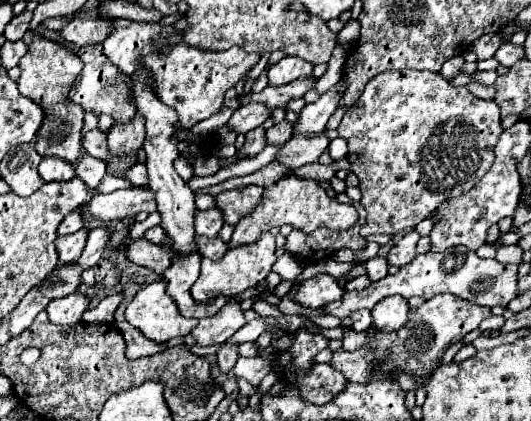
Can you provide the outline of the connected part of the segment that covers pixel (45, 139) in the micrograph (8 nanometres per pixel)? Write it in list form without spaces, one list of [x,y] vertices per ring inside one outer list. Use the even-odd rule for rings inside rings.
[[[34,35],[28,53],[20,59],[20,69],[22,75],[18,79],[18,89],[24,97],[32,99],[44,109],[44,123],[36,135],[36,145],[34,149],[42,155],[56,155],[62,157],[68,163],[74,163],[80,155],[80,139],[82,139],[82,119],[84,111],[74,105],[68,99],[68,91],[72,89],[74,79],[82,71],[84,63],[78,59],[78,55],[64,45],[50,41],[42,35]]]

